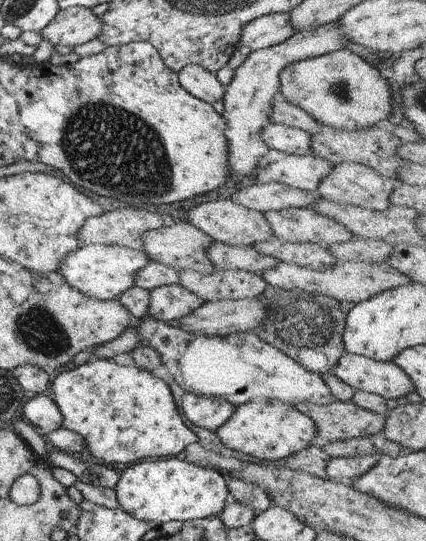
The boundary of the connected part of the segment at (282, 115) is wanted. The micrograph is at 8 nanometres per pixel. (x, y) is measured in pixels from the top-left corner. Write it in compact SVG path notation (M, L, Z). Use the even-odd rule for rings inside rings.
M281 96L275 99L271 113L271 122L302 128L311 136L319 134L323 127L313 117L310 117L307 112L283 100Z

